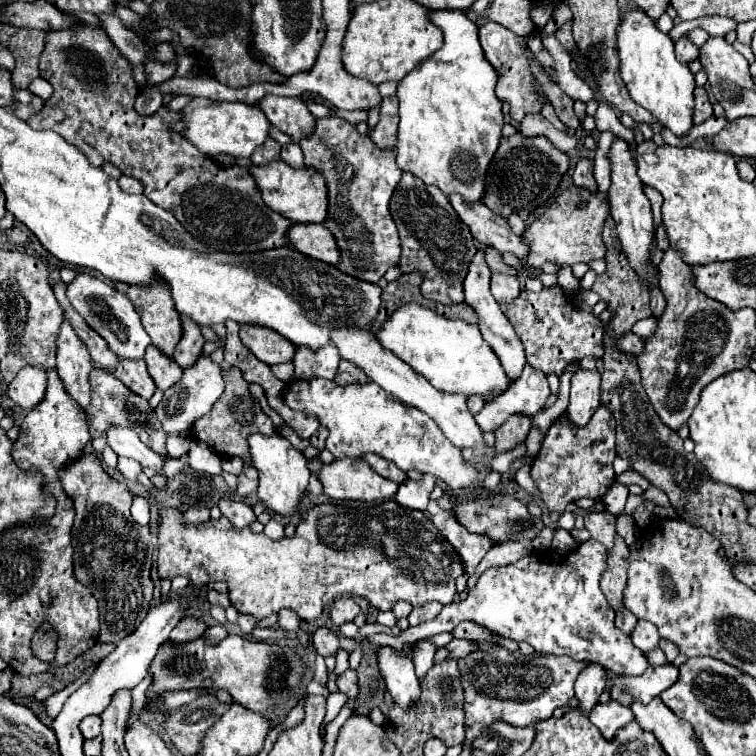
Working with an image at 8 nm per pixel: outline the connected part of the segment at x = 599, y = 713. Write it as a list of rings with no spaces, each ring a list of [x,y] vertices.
[[[609,701],[605,705],[597,703],[593,707],[593,713],[589,715],[589,721],[601,731],[601,735],[605,739],[613,739],[615,731],[625,727],[625,723],[633,721],[633,713],[631,709],[615,703],[615,701]]]

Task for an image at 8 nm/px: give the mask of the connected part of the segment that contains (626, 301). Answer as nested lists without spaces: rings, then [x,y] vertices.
[[[611,215],[605,219],[603,241],[605,241],[605,247],[607,247],[607,253],[605,253],[607,271],[605,271],[603,275],[597,275],[597,279],[595,279],[595,283],[593,283],[593,291],[597,291],[597,293],[601,295],[601,299],[609,303],[609,309],[615,309],[615,319],[609,323],[609,327],[607,327],[607,337],[605,337],[605,341],[611,341],[611,337],[619,337],[619,335],[631,331],[631,327],[633,327],[639,319],[647,319],[647,317],[651,317],[653,313],[651,313],[651,309],[649,309],[649,291],[647,291],[647,285],[645,285],[643,277],[639,277],[637,271],[629,265],[629,259],[627,259],[627,255],[623,253],[621,241],[619,241],[617,231],[615,231],[615,221],[613,221]]]

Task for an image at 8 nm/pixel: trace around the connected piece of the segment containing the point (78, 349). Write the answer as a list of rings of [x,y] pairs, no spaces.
[[[67,321],[61,325],[59,333],[59,351],[57,351],[57,373],[65,385],[65,391],[77,405],[87,411],[91,403],[91,387],[89,387],[89,371],[91,359],[87,357],[87,349]]]

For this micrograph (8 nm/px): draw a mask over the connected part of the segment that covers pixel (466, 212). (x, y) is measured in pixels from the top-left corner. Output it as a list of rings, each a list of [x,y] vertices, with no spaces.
[[[457,193],[447,195],[449,203],[461,217],[461,221],[471,229],[471,235],[481,243],[481,245],[491,245],[497,251],[513,253],[519,259],[527,257],[527,245],[509,229],[507,221],[499,217],[497,213],[491,213],[483,203],[469,203],[463,201]]]

